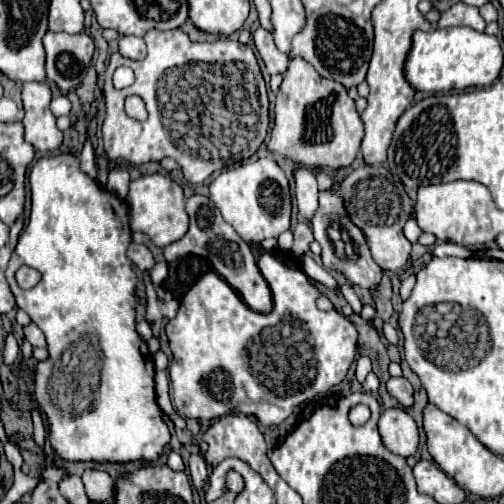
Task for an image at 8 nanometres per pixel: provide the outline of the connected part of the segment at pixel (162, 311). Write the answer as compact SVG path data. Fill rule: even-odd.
M150 271L144 273L144 281L146 284L146 321L151 325L160 318L174 318L179 309L179 302L175 299L168 302L168 309L164 302L158 300L154 287L150 279Z

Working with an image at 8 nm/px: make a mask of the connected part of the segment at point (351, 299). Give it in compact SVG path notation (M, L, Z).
M344 283L344 285L340 285L340 293L342 293L342 297L352 305L352 309L354 309L354 313L360 313L360 309L362 309L362 303L360 303L360 299L358 299L358 295L354 293L354 289L348 285L348 283Z

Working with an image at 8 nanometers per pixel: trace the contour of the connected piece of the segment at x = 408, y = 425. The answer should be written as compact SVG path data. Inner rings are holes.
M404 407L386 409L378 423L384 445L402 457L410 457L418 449L418 425Z

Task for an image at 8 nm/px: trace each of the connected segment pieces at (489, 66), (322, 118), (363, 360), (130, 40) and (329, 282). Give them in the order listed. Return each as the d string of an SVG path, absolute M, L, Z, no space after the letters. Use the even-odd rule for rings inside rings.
M448 27L434 31L416 31L412 49L406 59L406 79L416 91L449 93L452 89L464 91L468 87L486 87L496 81L502 69L502 49L496 37L478 33L470 27Z
M294 57L284 73L284 81L276 95L276 123L268 143L268 151L290 157L294 163L308 165L310 169L330 167L338 171L342 167L348 167L356 159L362 137L364 137L364 125L354 107L354 101L348 97L348 89L338 81L320 77L316 69L302 57Z
M360 357L358 363L356 363L356 379L358 383L364 383L366 375L372 371L372 365L370 365L370 359L368 357Z
M126 35L120 37L120 55L134 59L134 61L142 61L146 57L146 45L142 37L134 37L134 35Z
M304 255L304 259L302 259L302 271L304 271L310 279L322 283L324 287L328 287L328 289L332 289L332 291L338 289L338 283L334 281L334 277L332 277L322 265L318 265L312 257L308 257L308 255Z

